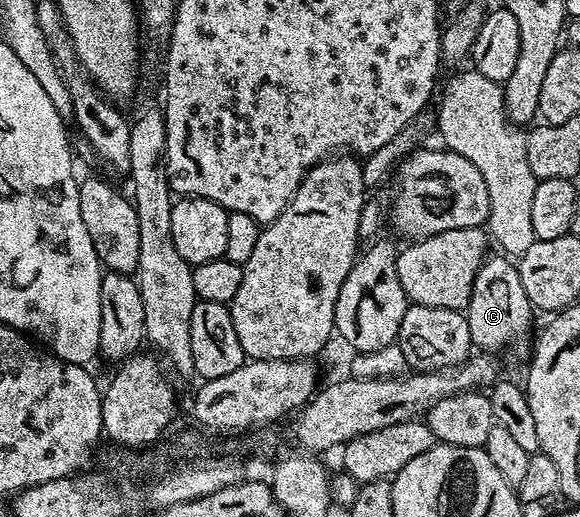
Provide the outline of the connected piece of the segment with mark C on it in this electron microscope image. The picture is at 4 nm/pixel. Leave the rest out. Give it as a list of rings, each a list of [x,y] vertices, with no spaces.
[[[495,253],[482,261],[480,272],[472,284],[472,296],[464,311],[468,320],[468,332],[479,351],[495,352],[494,350],[506,350],[509,346],[514,346],[516,353],[522,354],[525,350],[527,353],[531,341],[530,321],[536,317],[536,311],[530,305],[528,292],[524,292],[517,265],[506,254]]]

